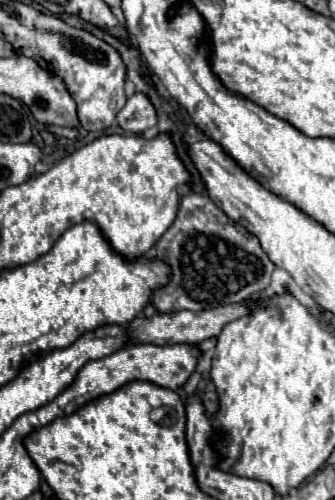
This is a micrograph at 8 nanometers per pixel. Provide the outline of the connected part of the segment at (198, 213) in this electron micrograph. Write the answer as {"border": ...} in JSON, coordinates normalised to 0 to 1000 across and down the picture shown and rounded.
{"border":[[[588,386],[540,394],[528,438],[469,482],[451,510],[487,518],[516,538],[504,570],[457,590],[457,610],[475,622],[606,622],[618,614],[719,606],[791,582],[821,538],[761,470],[690,442],[618,390]]]}

